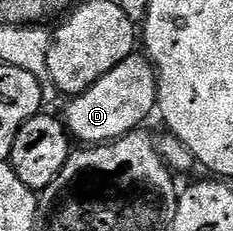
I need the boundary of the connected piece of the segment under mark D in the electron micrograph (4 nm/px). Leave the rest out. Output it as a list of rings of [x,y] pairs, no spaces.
[[[132,55],[117,63],[109,75],[97,79],[93,87],[70,98],[67,110],[61,113],[68,134],[84,146],[104,145],[126,133],[136,132],[150,113],[154,114],[159,100],[159,83],[155,66],[143,55]]]

